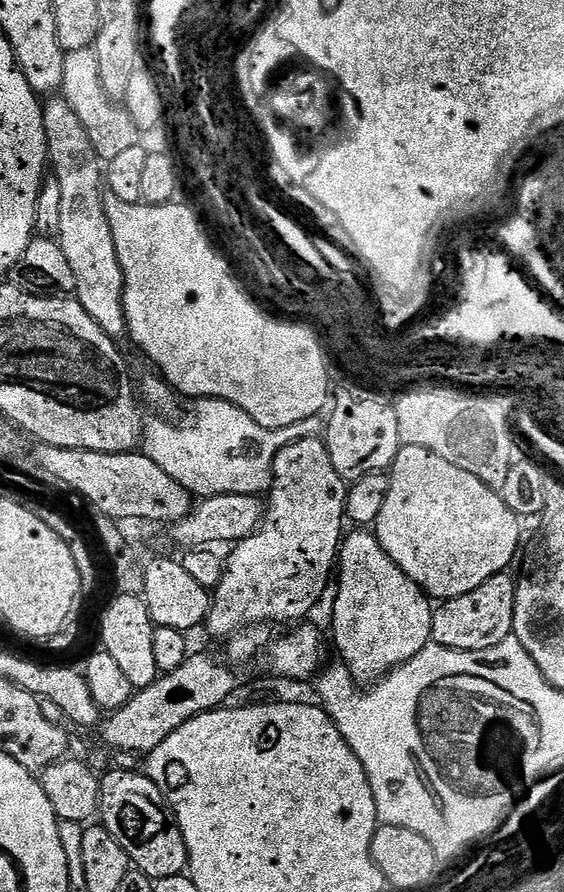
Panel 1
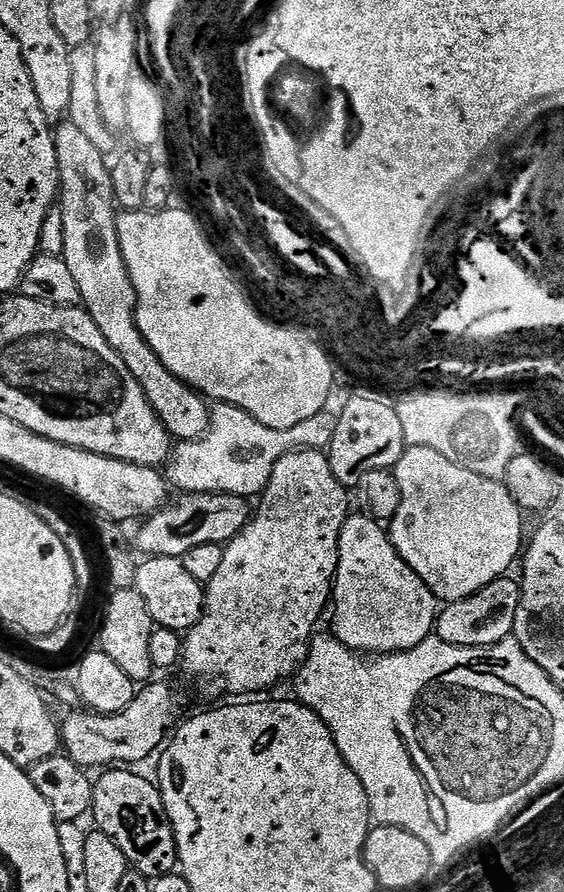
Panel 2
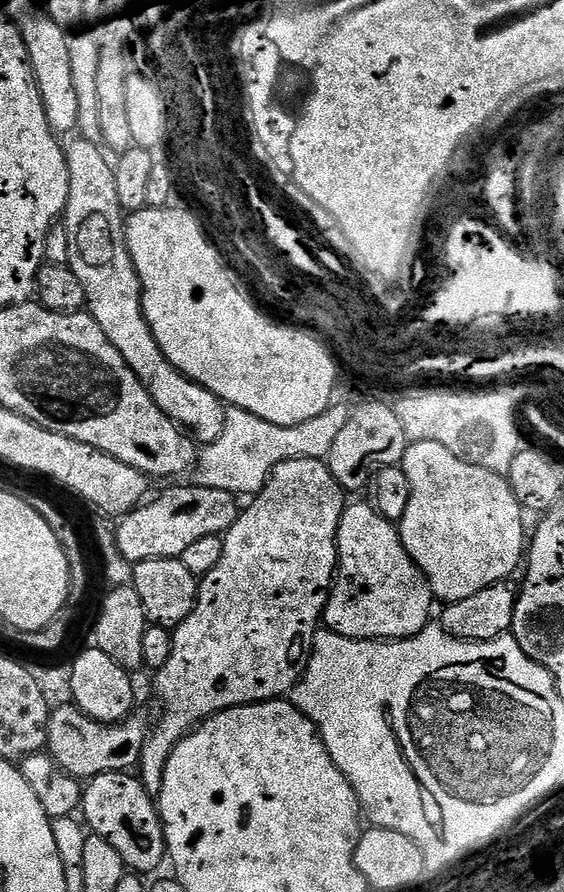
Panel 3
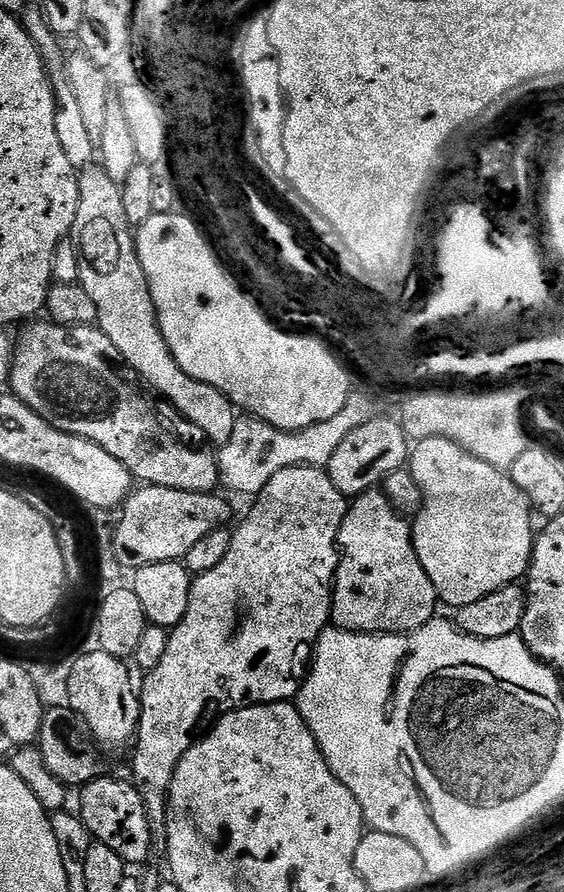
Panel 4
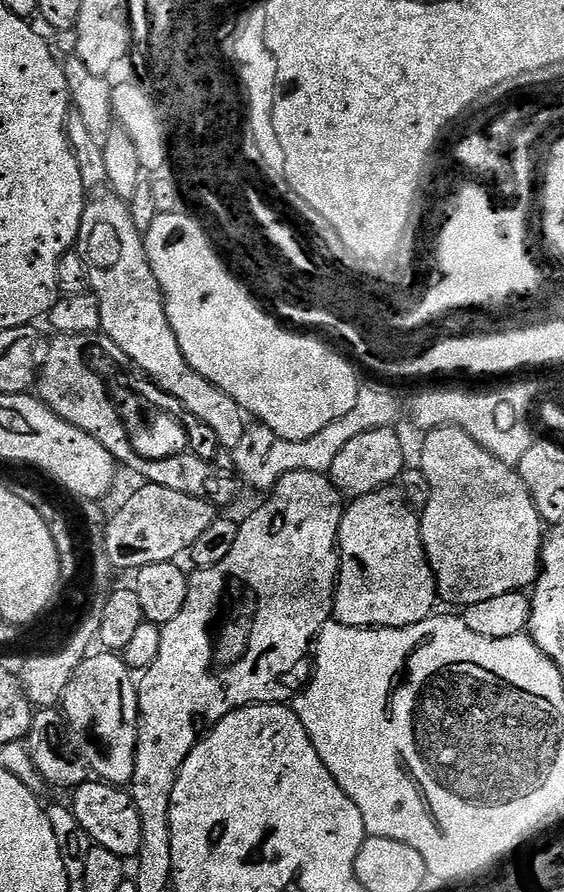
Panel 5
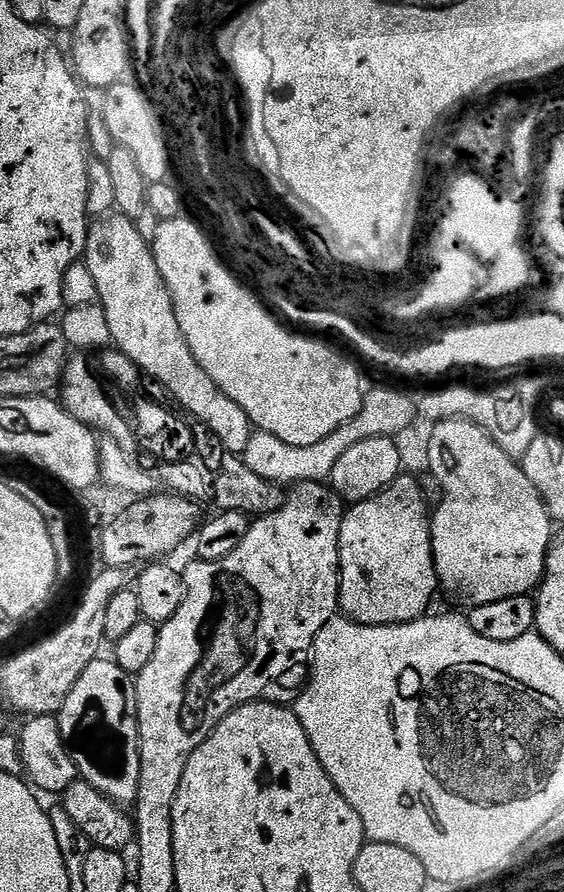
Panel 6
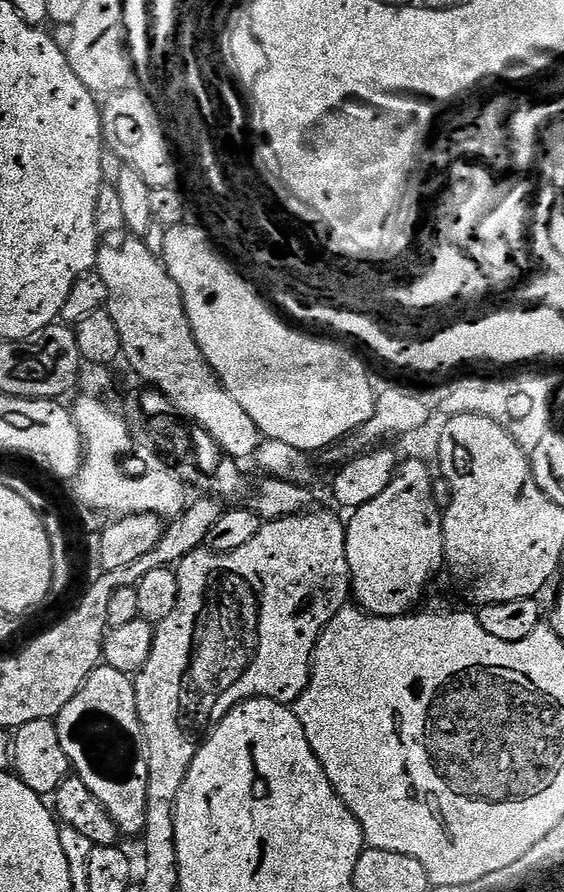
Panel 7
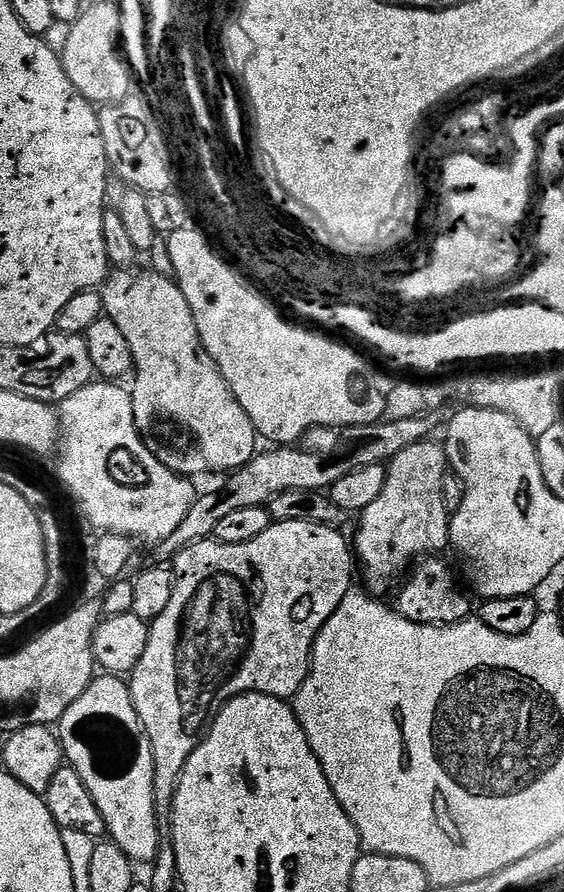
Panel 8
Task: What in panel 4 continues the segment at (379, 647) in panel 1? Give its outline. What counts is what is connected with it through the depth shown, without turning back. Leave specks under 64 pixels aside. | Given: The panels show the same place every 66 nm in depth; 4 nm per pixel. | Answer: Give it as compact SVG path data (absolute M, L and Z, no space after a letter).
M380 490L363 492L349 503L348 512L340 527L338 541L340 567L332 590L331 623L348 632L373 634L399 634L413 632L426 626L437 615L438 601L434 582L422 566L412 544L412 525L388 503L388 497Z

